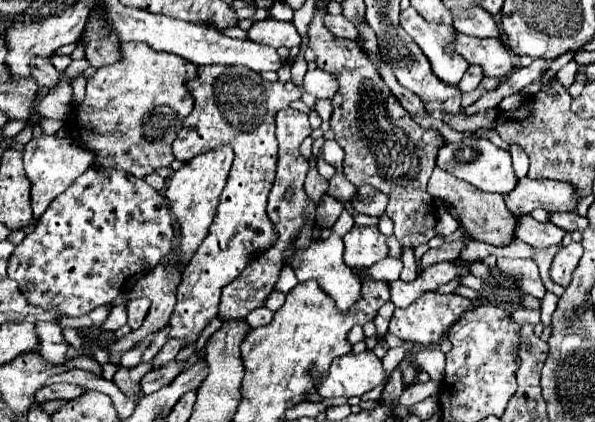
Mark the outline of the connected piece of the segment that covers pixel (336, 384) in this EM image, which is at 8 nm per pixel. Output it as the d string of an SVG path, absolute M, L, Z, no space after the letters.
M366 350L362 354L344 354L336 358L328 378L318 384L318 392L322 398L352 398L376 386L384 386L386 382L388 372L382 368L382 360Z

